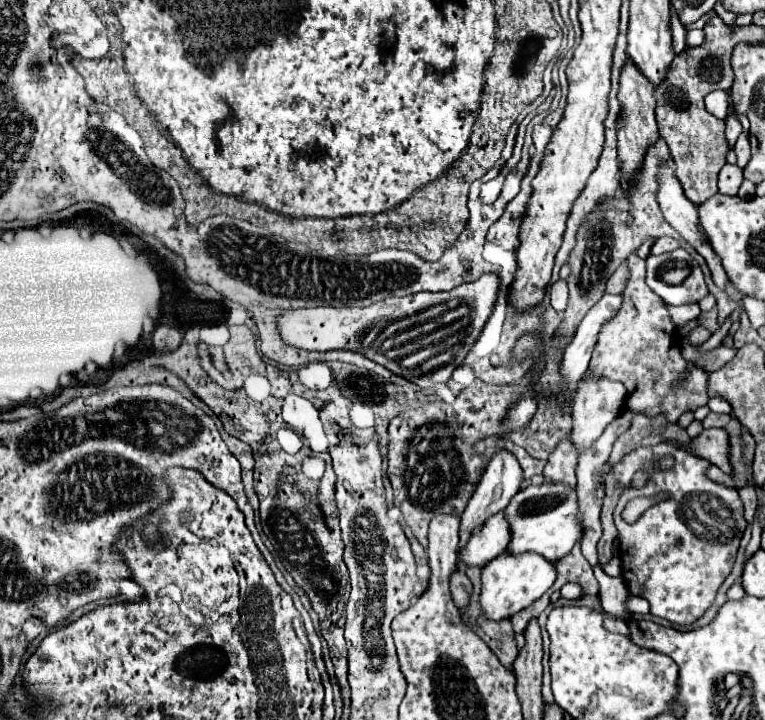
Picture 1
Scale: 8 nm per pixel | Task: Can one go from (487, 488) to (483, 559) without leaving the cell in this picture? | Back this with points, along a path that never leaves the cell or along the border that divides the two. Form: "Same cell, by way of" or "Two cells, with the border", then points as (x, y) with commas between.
Two cells, with the border (461, 559), (463, 547), (466, 547), (472, 532), (478, 526), (487, 522), (490, 516), (505, 511)

